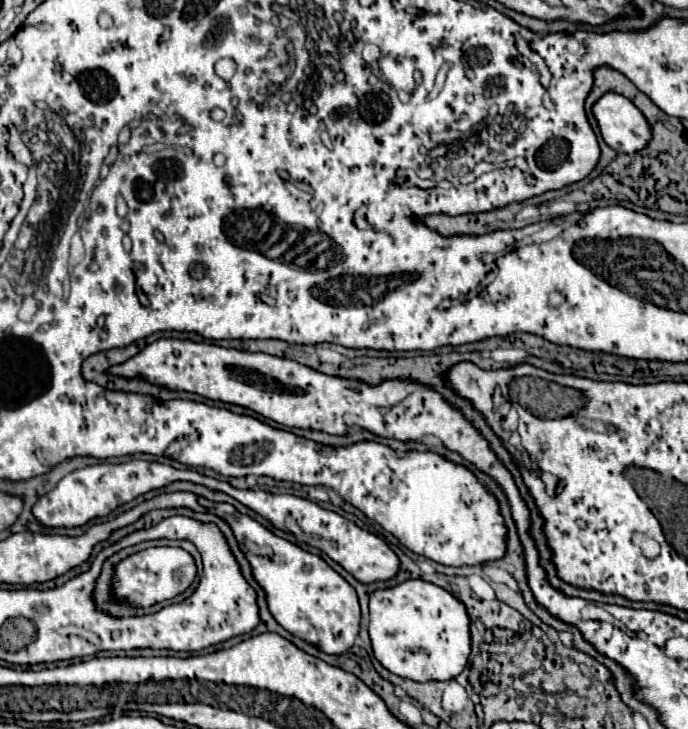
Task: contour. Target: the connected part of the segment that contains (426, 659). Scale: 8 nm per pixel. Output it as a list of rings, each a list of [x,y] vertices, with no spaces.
[[[407,580],[395,588],[374,591],[369,598],[369,637],[375,658],[389,672],[415,682],[459,676],[465,668],[461,666],[461,654],[465,654],[465,612],[465,606],[455,596],[423,580]]]

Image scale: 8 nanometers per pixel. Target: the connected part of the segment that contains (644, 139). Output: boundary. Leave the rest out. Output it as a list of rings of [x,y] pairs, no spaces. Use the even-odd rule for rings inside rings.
[[[617,92],[603,94],[593,104],[593,116],[603,140],[617,152],[633,154],[647,146],[651,134],[641,110]]]

